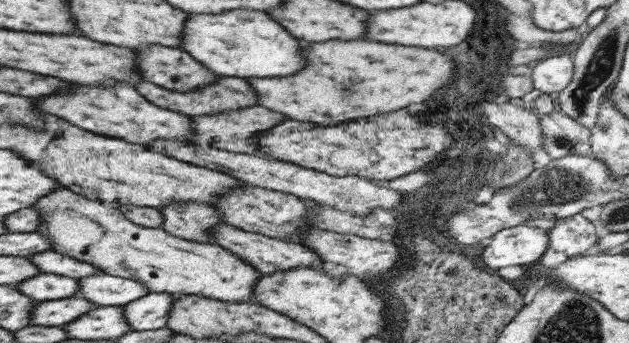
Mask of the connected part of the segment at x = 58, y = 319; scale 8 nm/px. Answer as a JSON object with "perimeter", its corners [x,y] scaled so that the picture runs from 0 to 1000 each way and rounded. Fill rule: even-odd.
{"perimeter":[[[129,863],[84,872],[81,878],[57,880],[48,913],[48,948],[68,953],[94,953],[126,930],[140,913],[149,883]]]}

